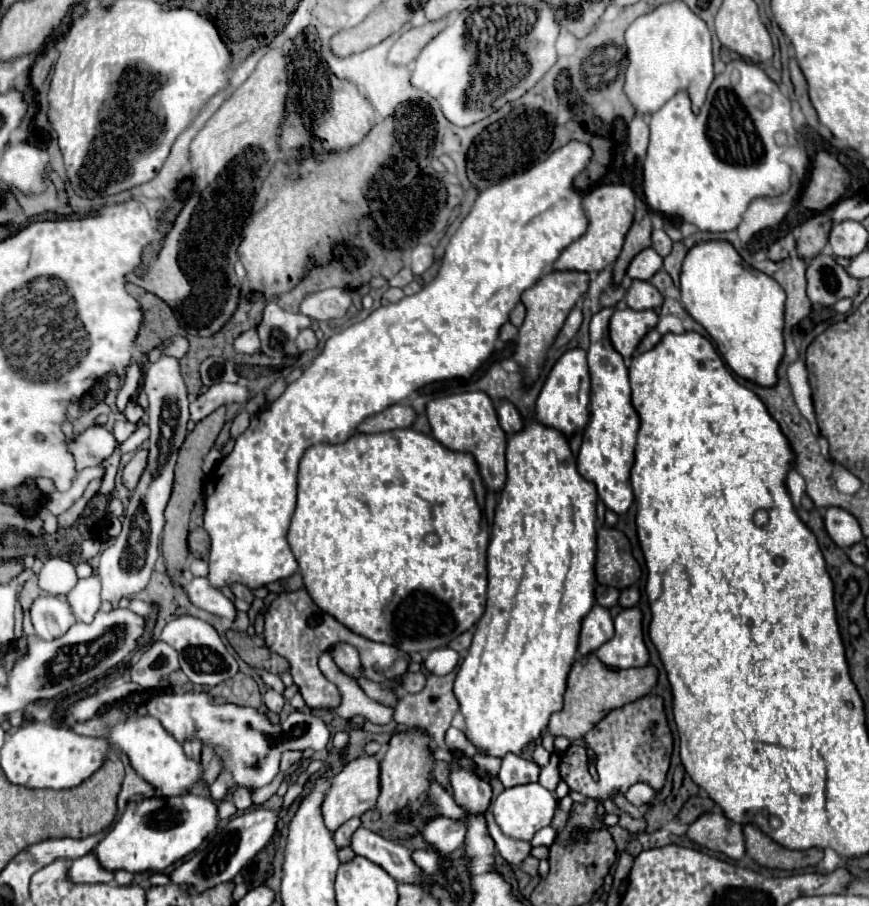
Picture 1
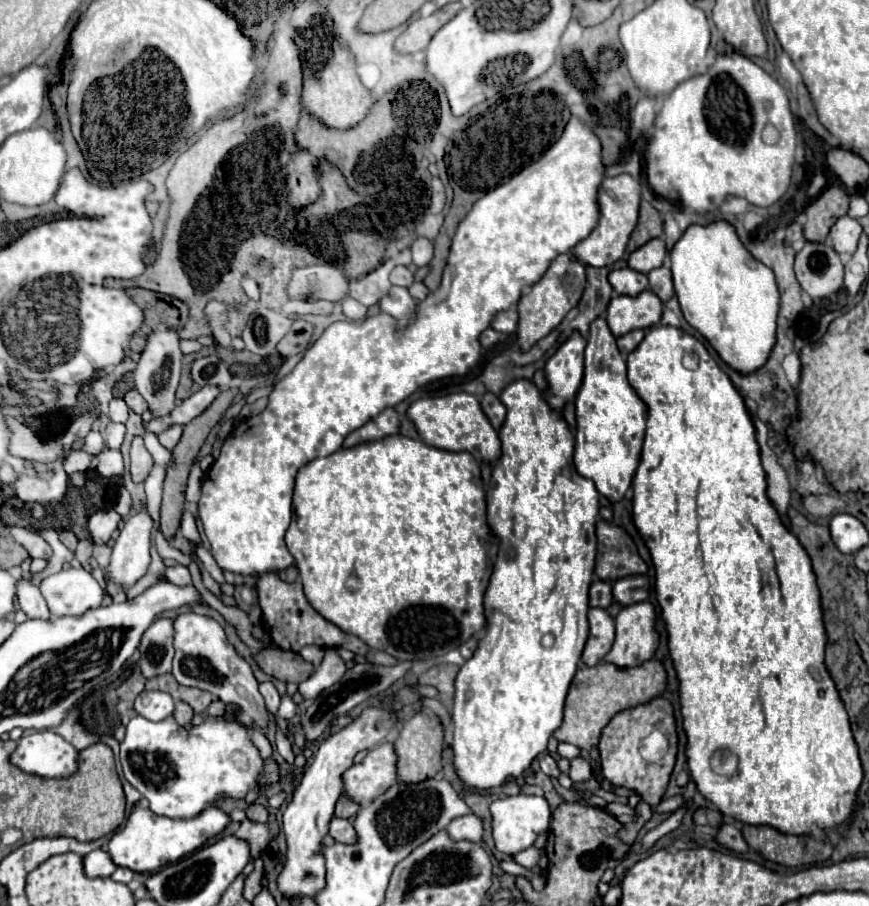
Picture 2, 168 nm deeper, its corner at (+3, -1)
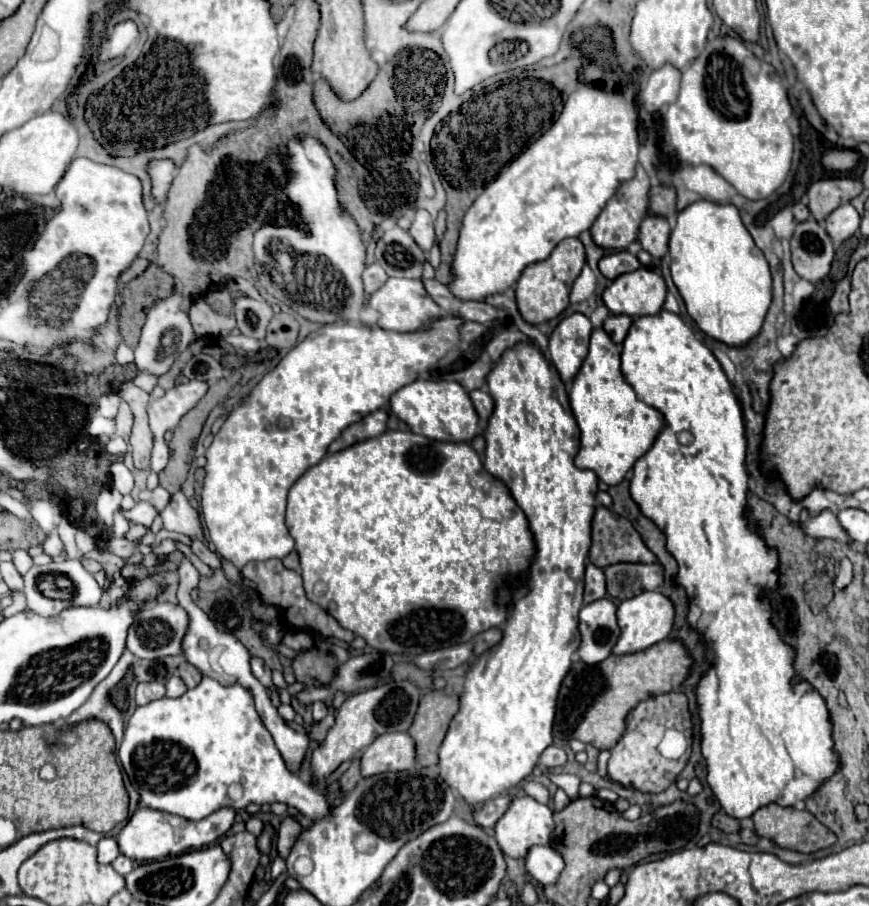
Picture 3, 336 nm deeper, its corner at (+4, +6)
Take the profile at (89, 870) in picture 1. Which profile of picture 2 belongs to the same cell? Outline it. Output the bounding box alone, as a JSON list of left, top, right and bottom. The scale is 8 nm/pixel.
[83,849,117,877]

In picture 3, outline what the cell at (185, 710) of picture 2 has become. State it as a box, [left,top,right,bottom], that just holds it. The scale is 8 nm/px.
[166,674,186,698]

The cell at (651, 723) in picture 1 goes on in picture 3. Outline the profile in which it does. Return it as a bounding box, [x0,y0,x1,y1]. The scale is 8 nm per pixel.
[608,692,692,792]

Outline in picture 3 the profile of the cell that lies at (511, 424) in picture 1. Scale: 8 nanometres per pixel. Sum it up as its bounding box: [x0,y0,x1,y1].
[470,390,494,428]

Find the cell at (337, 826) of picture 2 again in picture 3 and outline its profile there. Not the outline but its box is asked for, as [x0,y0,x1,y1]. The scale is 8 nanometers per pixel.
[118,678,332,820]

